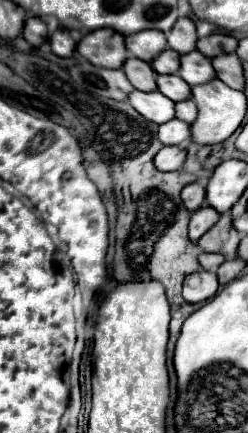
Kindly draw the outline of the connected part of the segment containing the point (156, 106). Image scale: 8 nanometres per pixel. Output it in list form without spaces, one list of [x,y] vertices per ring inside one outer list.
[[[134,90],[130,94],[128,102],[130,102],[130,106],[134,106],[134,110],[138,110],[138,114],[142,114],[150,122],[164,124],[174,118],[174,102],[168,100],[166,96],[162,96],[160,92]]]

